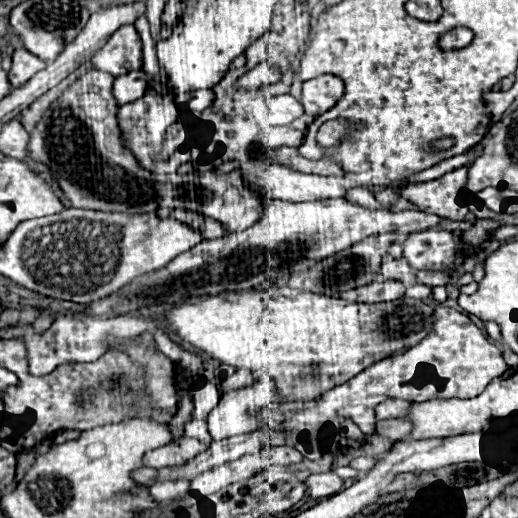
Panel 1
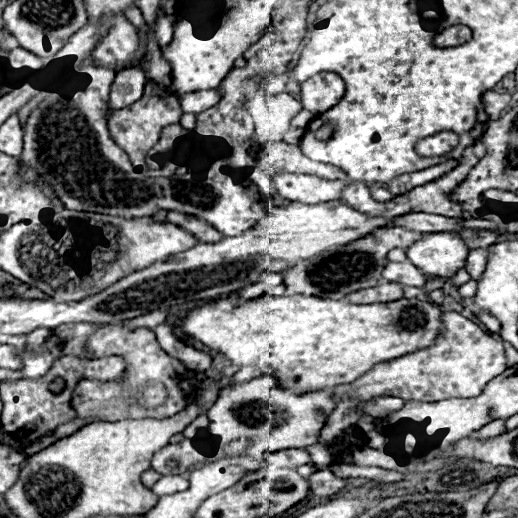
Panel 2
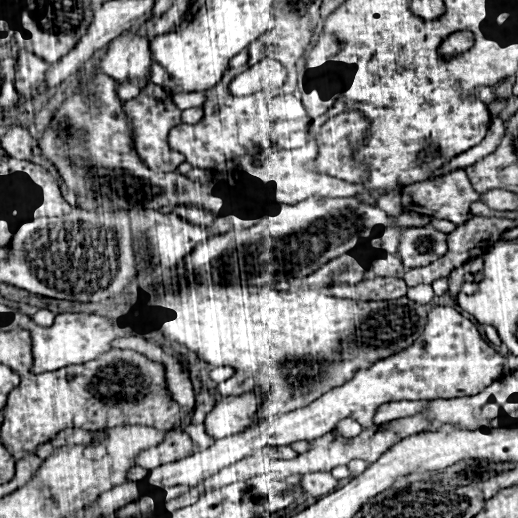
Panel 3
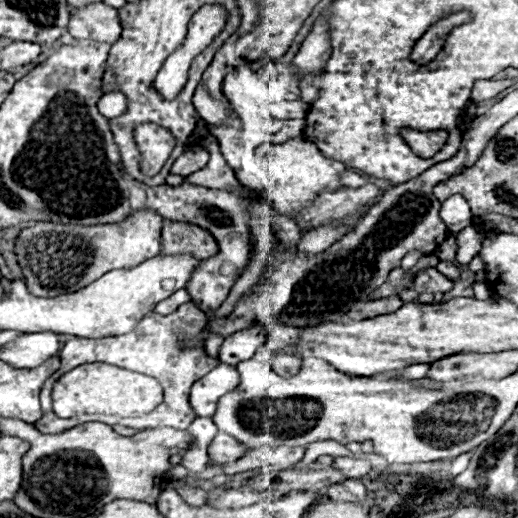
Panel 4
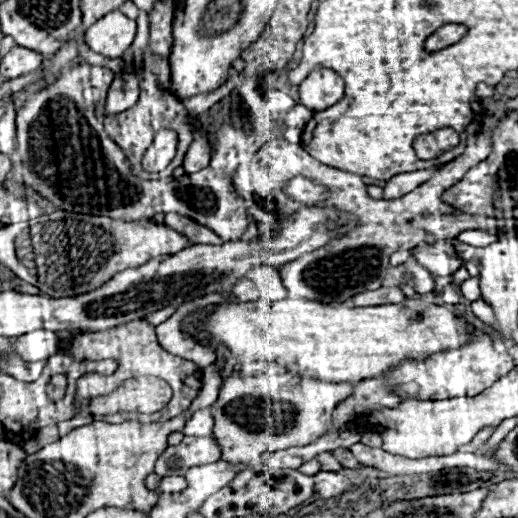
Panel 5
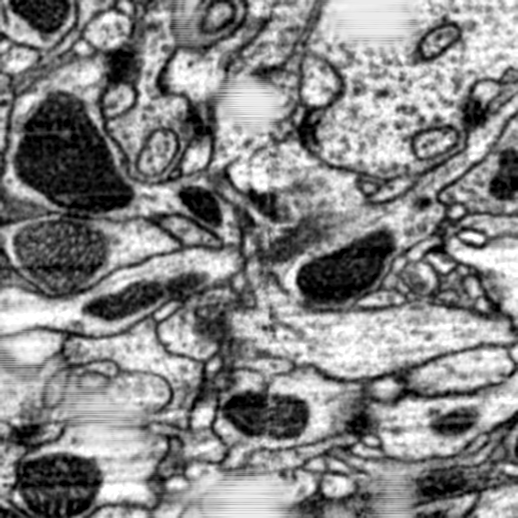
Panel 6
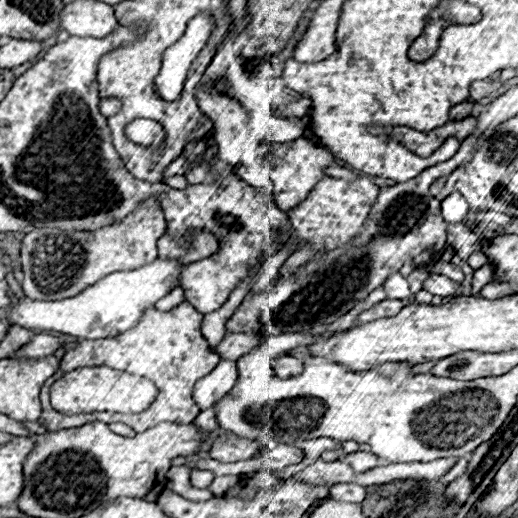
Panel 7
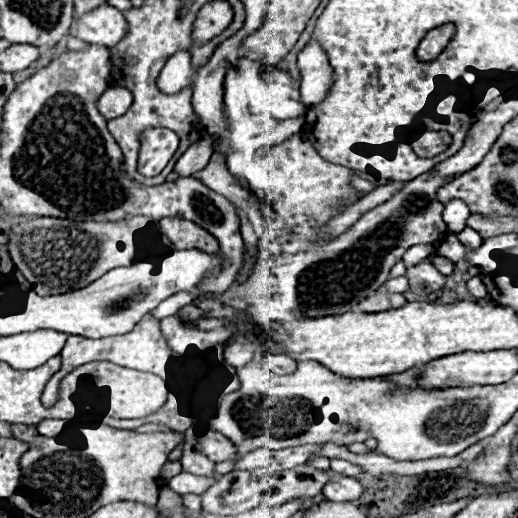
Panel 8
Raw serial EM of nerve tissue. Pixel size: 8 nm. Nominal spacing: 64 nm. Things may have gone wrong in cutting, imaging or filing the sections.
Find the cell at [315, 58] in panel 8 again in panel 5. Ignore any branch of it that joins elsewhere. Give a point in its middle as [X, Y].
[322, 89]

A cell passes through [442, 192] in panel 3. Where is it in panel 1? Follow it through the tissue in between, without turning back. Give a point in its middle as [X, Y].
[446, 198]

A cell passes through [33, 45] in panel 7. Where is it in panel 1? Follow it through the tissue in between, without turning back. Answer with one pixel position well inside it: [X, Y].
[25, 65]

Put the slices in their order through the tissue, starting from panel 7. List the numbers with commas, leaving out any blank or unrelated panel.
7, 4, 8, 6, 5, 2, 1, 3

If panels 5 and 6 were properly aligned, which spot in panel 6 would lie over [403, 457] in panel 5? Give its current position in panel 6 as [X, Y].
[403, 457]

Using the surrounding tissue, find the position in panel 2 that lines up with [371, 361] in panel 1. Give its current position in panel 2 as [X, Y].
[371, 361]

